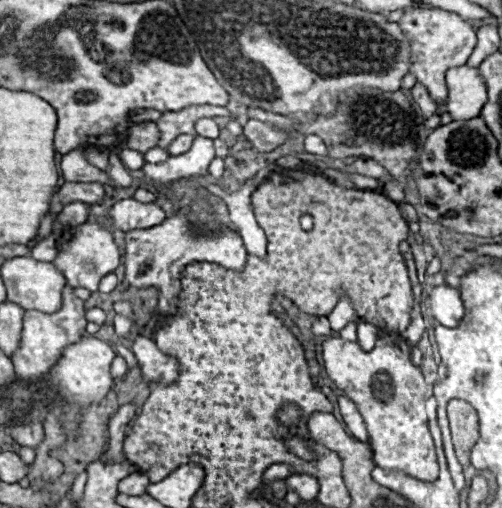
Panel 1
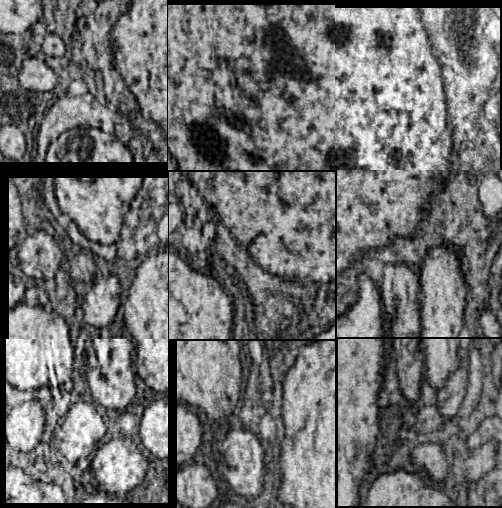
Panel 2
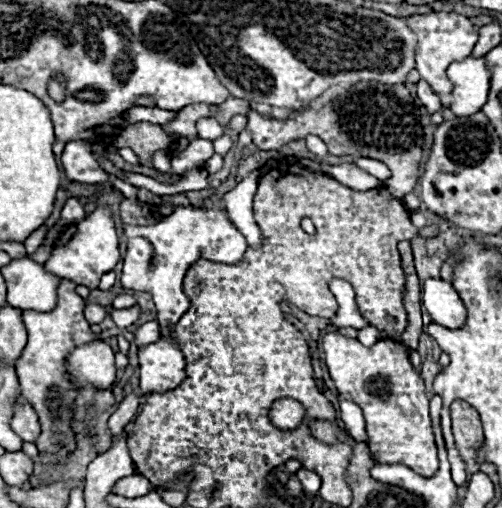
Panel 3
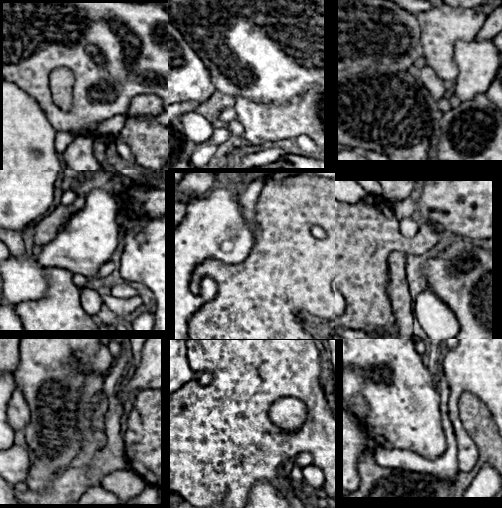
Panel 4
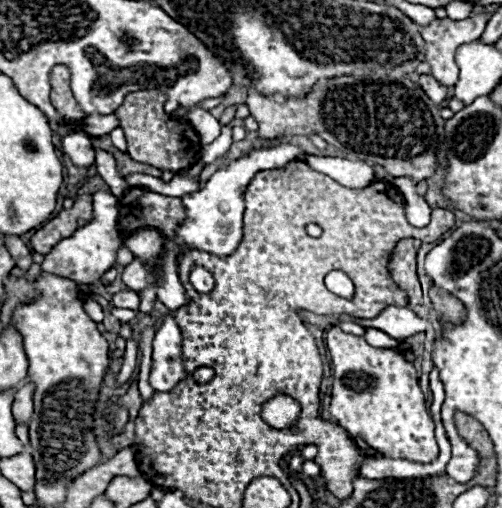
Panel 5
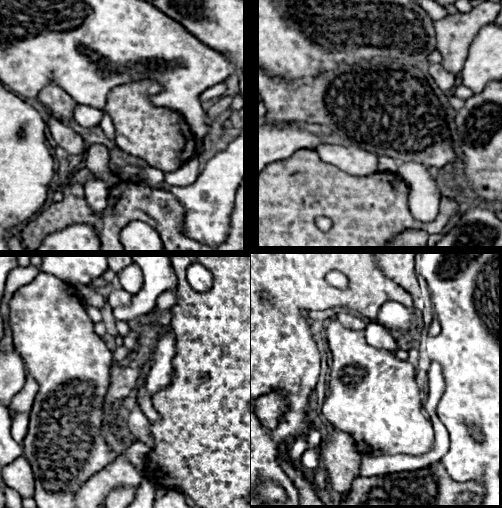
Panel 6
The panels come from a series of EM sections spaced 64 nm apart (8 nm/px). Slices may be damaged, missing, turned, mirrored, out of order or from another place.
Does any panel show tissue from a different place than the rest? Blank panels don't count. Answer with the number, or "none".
2

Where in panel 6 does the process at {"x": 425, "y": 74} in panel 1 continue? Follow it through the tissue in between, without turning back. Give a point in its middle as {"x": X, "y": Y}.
{"x": 455, "y": 35}

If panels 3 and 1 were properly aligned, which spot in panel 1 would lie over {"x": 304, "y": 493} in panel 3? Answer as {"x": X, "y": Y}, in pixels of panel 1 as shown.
{"x": 304, "y": 493}

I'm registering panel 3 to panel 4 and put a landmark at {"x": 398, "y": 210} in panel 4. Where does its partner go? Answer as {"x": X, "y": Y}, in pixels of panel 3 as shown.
{"x": 408, "y": 198}

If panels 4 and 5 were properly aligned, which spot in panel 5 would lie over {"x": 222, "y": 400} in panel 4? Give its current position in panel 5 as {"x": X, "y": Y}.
{"x": 220, "y": 399}

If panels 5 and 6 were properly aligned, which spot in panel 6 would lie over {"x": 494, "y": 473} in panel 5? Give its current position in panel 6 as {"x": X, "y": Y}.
{"x": 491, "y": 470}

